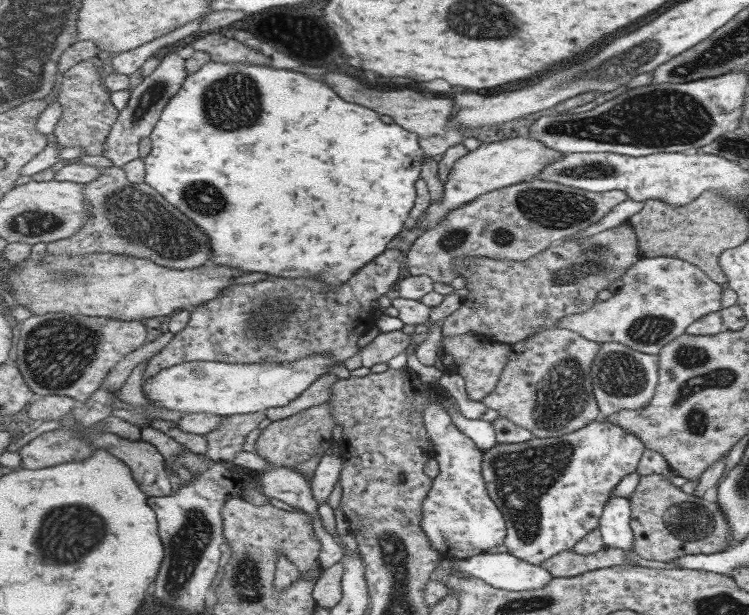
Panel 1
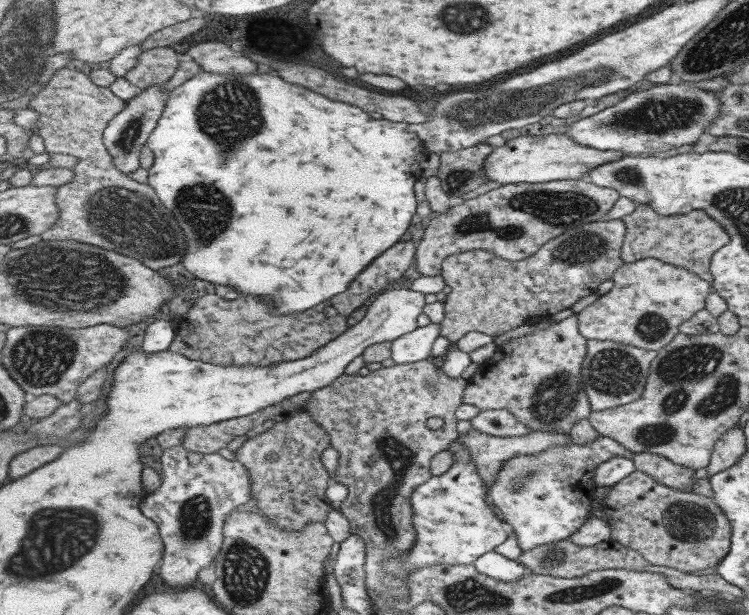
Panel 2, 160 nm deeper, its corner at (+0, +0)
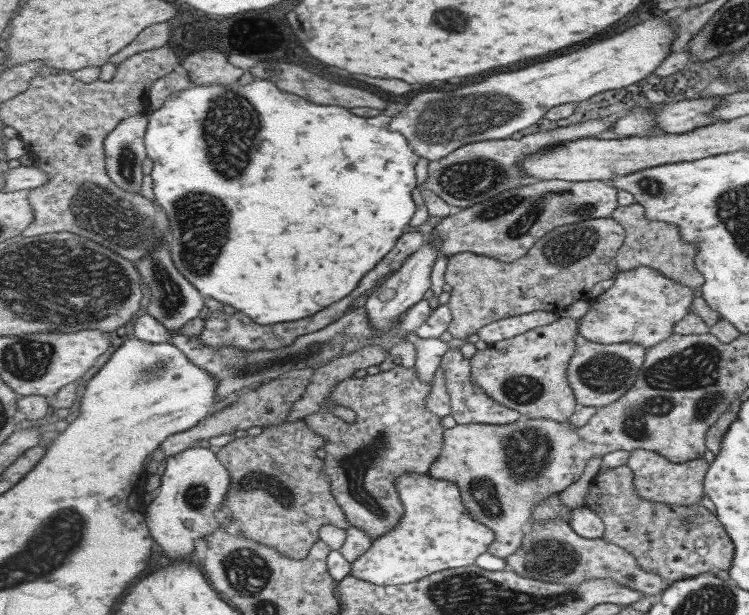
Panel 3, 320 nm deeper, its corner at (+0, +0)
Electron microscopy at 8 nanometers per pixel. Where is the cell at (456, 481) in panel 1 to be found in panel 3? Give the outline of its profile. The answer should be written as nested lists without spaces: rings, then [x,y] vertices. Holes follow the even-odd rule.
[[[412,472],[401,475],[396,480],[396,487],[405,507],[399,526],[389,534],[376,538],[371,548],[352,564],[349,574],[379,586],[407,585],[436,572],[473,565],[481,554],[488,552],[489,545],[495,540],[495,533],[468,513],[456,482],[433,478],[431,474]]]

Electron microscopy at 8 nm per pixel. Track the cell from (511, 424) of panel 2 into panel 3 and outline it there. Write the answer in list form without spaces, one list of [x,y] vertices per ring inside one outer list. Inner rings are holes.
[[[447,351],[441,364],[446,381],[445,387],[452,408],[452,417],[458,424],[487,423],[504,425],[521,421],[524,418],[523,414],[508,406],[499,404],[499,402],[491,399],[489,394],[485,394],[485,390],[481,390],[479,384],[475,384],[472,377],[472,363],[473,359],[467,358],[462,351]]]

